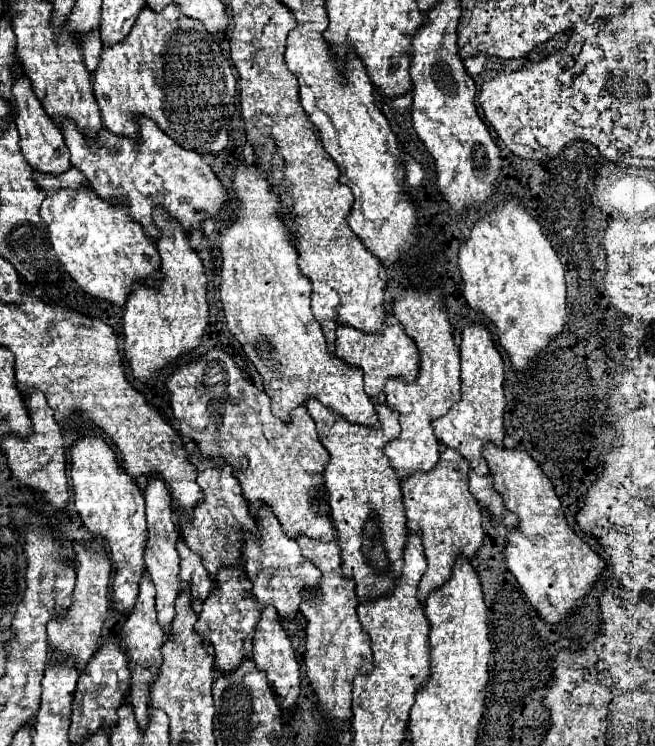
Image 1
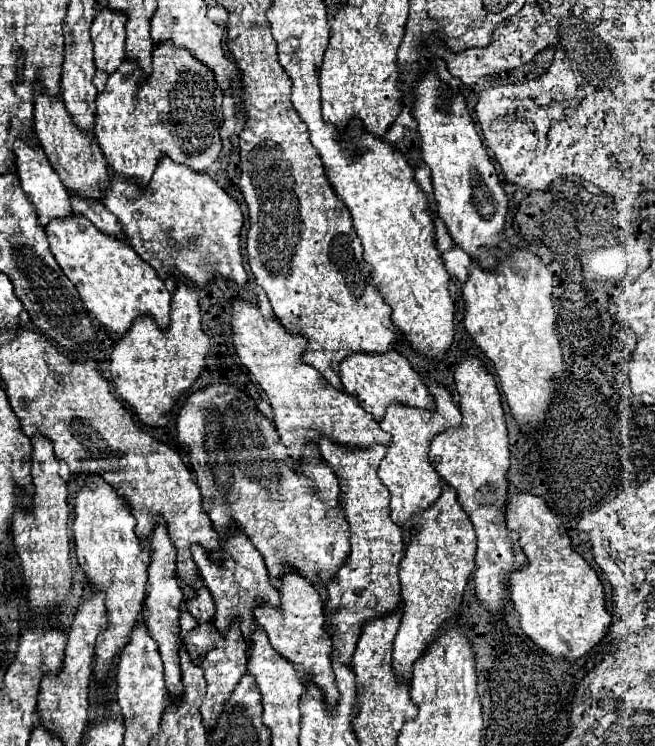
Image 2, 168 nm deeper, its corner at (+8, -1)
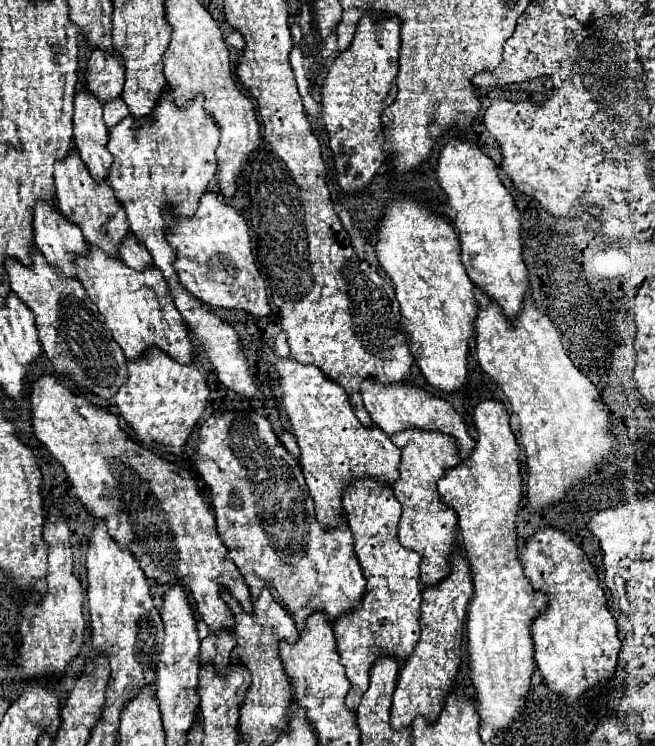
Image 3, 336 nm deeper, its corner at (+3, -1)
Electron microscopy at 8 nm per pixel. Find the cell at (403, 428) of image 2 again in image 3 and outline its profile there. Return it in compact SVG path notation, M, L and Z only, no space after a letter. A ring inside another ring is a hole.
M402 430L390 440L400 448L402 462L398 468L400 478L394 482L392 490L396 500L402 504L402 518L398 524L398 538L404 548L410 548L422 556L420 566L420 582L422 586L434 586L450 574L450 558L458 548L458 520L452 510L444 506L440 500L436 482L454 466L460 464L460 456L456 452L456 442L452 436L424 432L424 430Z

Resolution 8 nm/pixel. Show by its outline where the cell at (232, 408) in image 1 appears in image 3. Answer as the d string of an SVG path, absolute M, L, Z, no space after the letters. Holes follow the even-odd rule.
M214 412L200 426L198 438L200 446L196 454L196 470L210 490L218 534L230 552L230 560L244 576L252 600L256 600L266 586L272 598L294 618L298 630L304 630L306 618L314 612L326 614L330 624L334 624L340 616L344 616L344 612L360 608L366 582L354 554L354 540L348 522L342 518L342 522L328 532L320 528L302 470L272 432L270 422L256 412Z

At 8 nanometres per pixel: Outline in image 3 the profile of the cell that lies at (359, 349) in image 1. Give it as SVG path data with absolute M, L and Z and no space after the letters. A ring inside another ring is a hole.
M368 378L362 384L362 400L366 410L370 412L374 424L384 430L388 436L400 432L400 430L408 430L408 428L418 428L418 430L436 430L442 434L448 434L456 440L458 444L458 454L462 460L468 460L468 456L472 454L474 448L474 440L466 430L466 424L462 420L462 416L446 402L440 398L430 396L426 390L416 388L412 384L390 384L390 386L380 386L380 382Z

